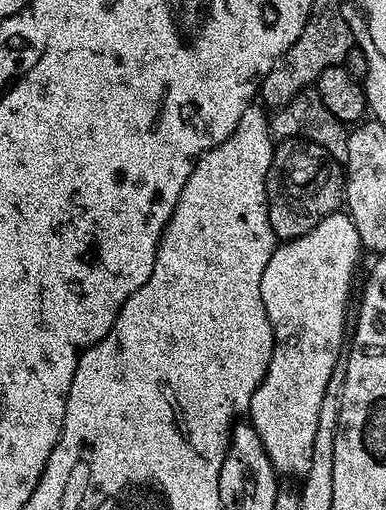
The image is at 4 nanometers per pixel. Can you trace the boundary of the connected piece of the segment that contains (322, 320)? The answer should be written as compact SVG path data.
M349 212L329 213L301 237L275 248L260 279L260 299L274 329L274 350L260 387L252 395L249 424L260 435L262 446L279 474L290 473L302 461L302 449L314 441L322 400L334 373L337 349L342 345L338 300L350 264L360 254L358 232Z

